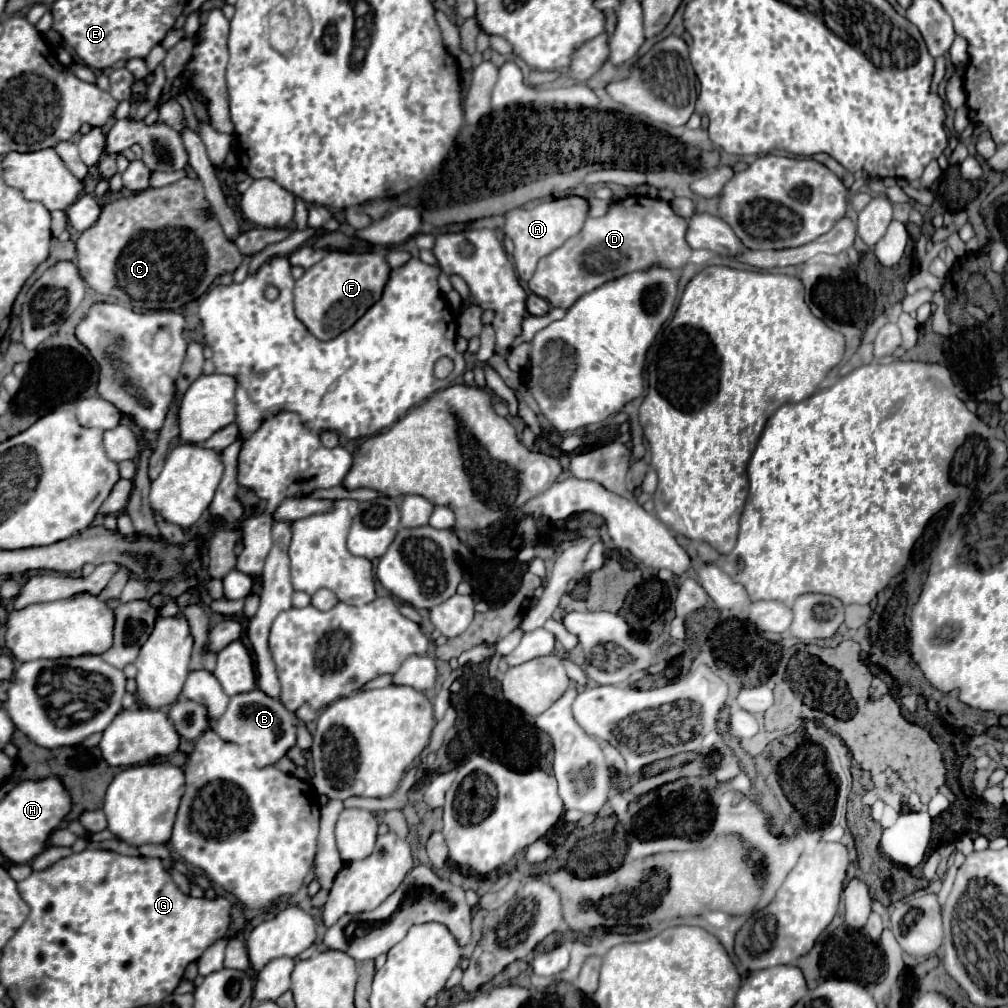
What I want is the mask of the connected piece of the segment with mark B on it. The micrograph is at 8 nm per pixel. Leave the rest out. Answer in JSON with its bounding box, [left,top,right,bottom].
[212,689,300,767]

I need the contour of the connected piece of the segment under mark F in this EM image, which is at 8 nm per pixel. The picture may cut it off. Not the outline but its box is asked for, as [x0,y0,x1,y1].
[294,251,390,339]

